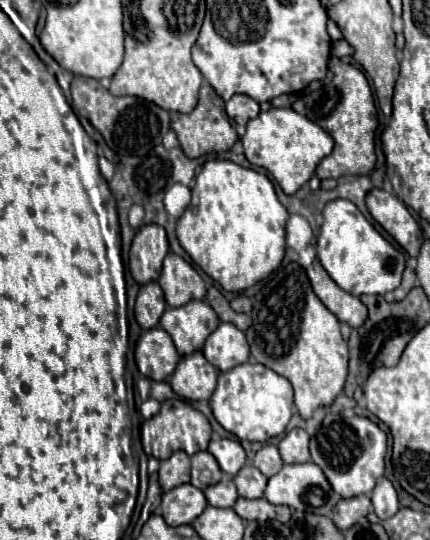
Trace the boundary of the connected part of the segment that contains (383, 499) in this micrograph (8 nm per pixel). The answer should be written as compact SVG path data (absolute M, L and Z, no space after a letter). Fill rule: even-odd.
M380 477L372 495L372 505L374 505L374 511L380 519L388 519L392 517L400 507L398 507L398 495L396 495L396 489L394 485L386 479L386 477Z

